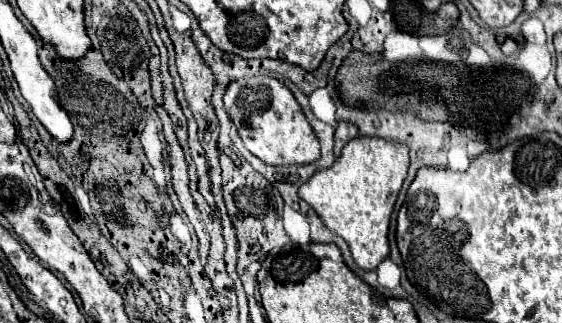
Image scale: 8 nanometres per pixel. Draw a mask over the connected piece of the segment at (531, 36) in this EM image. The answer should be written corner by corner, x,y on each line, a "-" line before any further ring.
530,18
522,25
522,36
526,42
543,45
546,43
544,26
539,19

